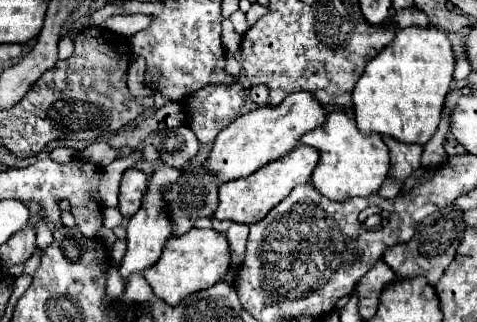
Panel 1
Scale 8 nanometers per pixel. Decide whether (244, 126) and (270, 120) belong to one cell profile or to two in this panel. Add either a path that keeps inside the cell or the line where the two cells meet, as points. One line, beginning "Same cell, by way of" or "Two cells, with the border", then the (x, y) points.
Same cell, by way of (258, 124)

